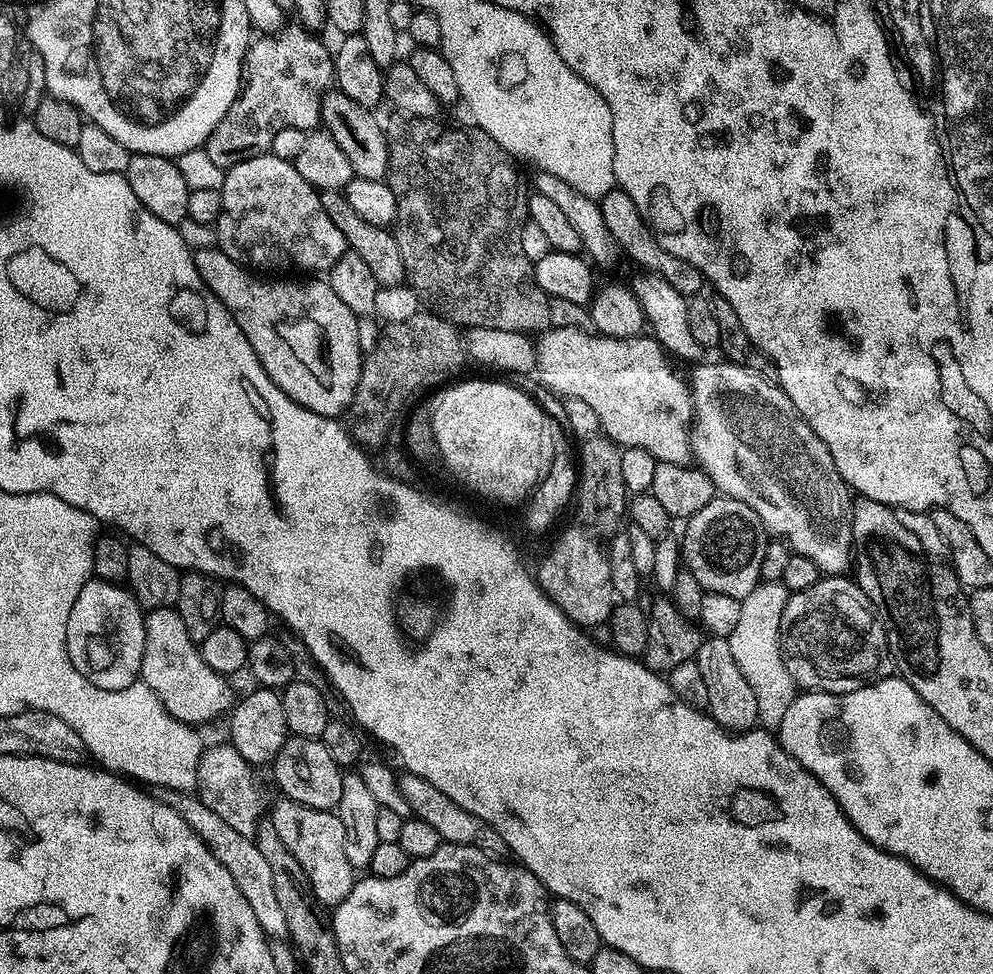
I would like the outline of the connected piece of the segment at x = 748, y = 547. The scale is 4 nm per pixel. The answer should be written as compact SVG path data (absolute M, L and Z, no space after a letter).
M717 494L698 514L689 516L683 528L684 536L679 537L683 567L698 578L705 592L730 594L742 601L761 583L762 554L766 554L770 536L746 502Z

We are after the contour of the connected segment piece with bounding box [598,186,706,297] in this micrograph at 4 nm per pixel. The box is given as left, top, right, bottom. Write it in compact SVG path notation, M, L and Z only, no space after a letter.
M612 188L605 196L600 197L598 203L602 210L602 218L606 221L606 227L610 229L617 249L623 255L625 252L637 264L637 269L661 276L685 297L699 296L705 291L706 281L702 270L698 270L698 266L690 266L690 262L682 262L682 258L674 258L674 254L665 250L656 233L642 218L638 206L634 206L634 198L630 198L630 194L626 194L623 188Z

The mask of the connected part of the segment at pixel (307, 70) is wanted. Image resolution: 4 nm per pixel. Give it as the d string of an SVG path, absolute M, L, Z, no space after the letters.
M292 22L279 32L257 35L249 43L248 52L244 55L240 92L230 110L226 110L222 122L214 126L206 145L210 158L218 167L227 170L246 158L265 155L271 149L278 130L293 128L309 133L321 127L320 107L324 93L334 84L334 56L330 48L314 36L317 35L309 29Z

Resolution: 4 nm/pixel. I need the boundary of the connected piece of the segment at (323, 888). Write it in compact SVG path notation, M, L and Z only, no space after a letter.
M280 798L272 808L270 819L290 854L298 860L315 903L325 904L328 910L335 909L344 901L346 894L350 894L358 879L357 869L352 868L346 859L346 830L342 830L339 816L332 810L314 810L310 806Z

